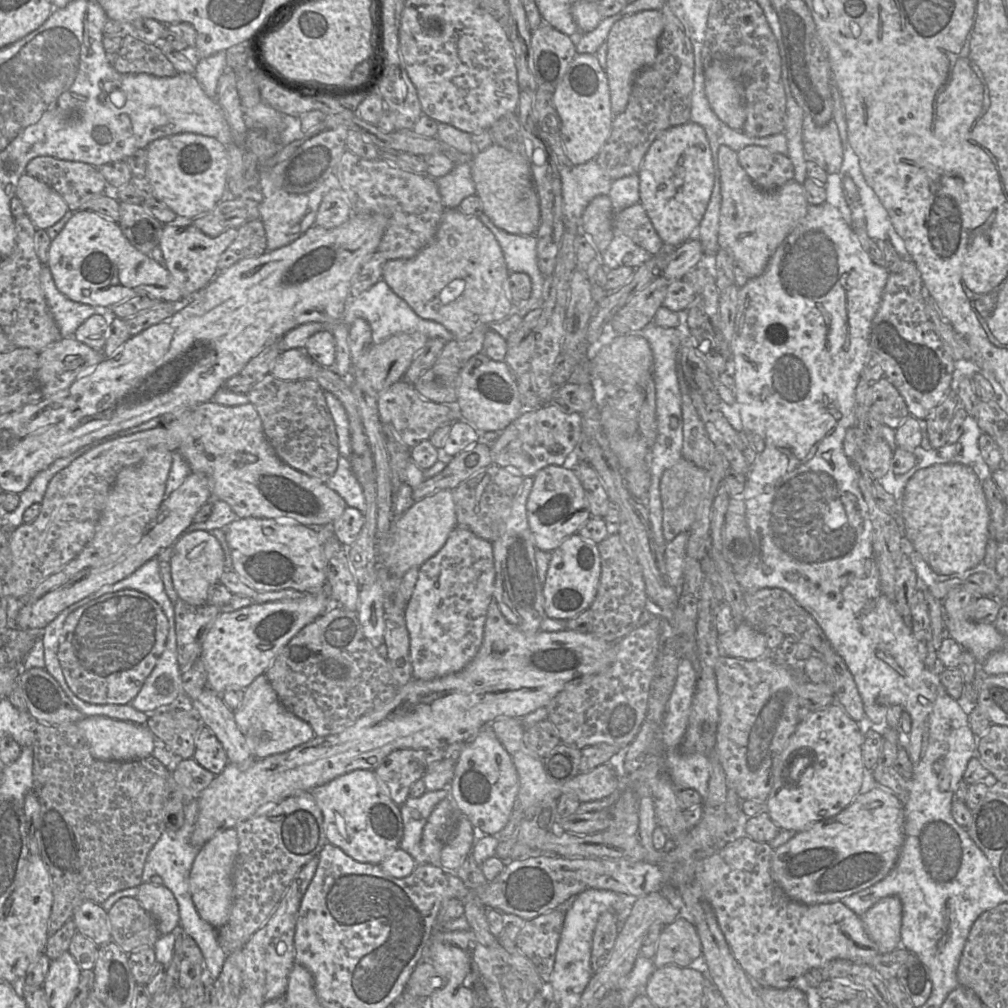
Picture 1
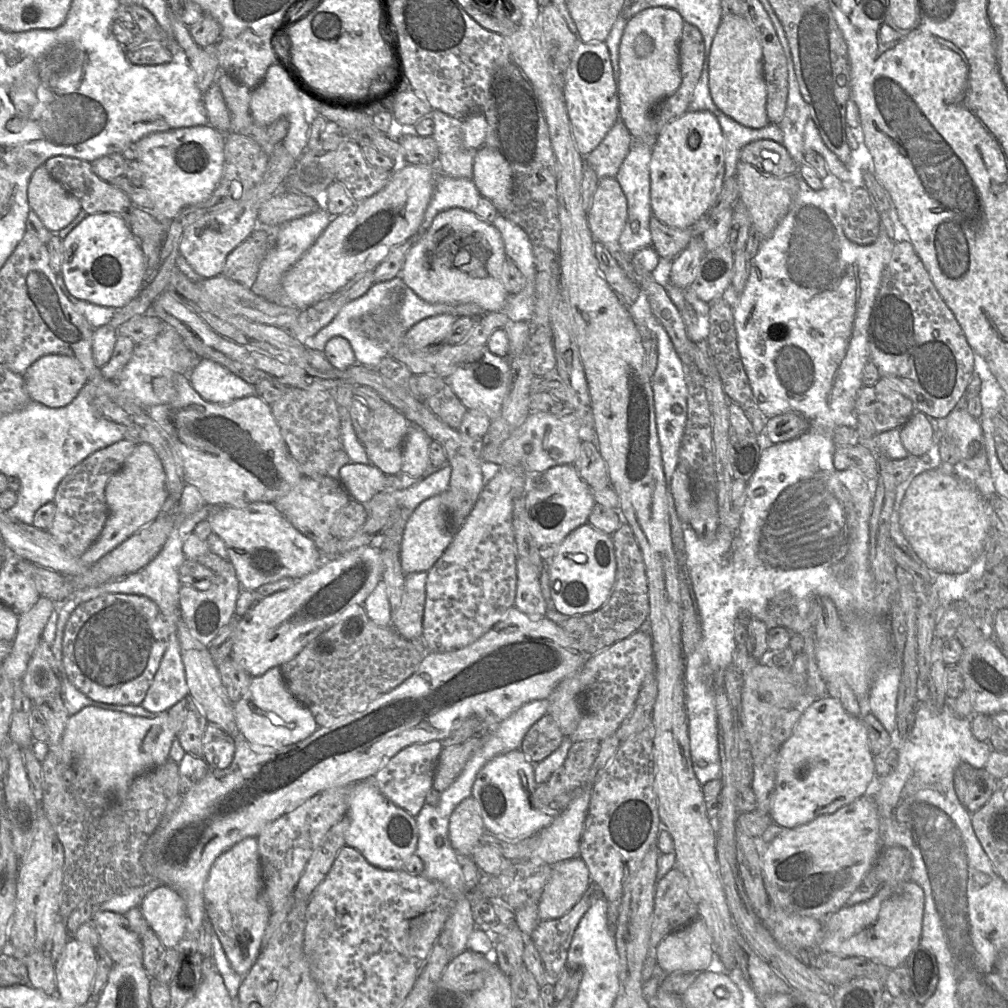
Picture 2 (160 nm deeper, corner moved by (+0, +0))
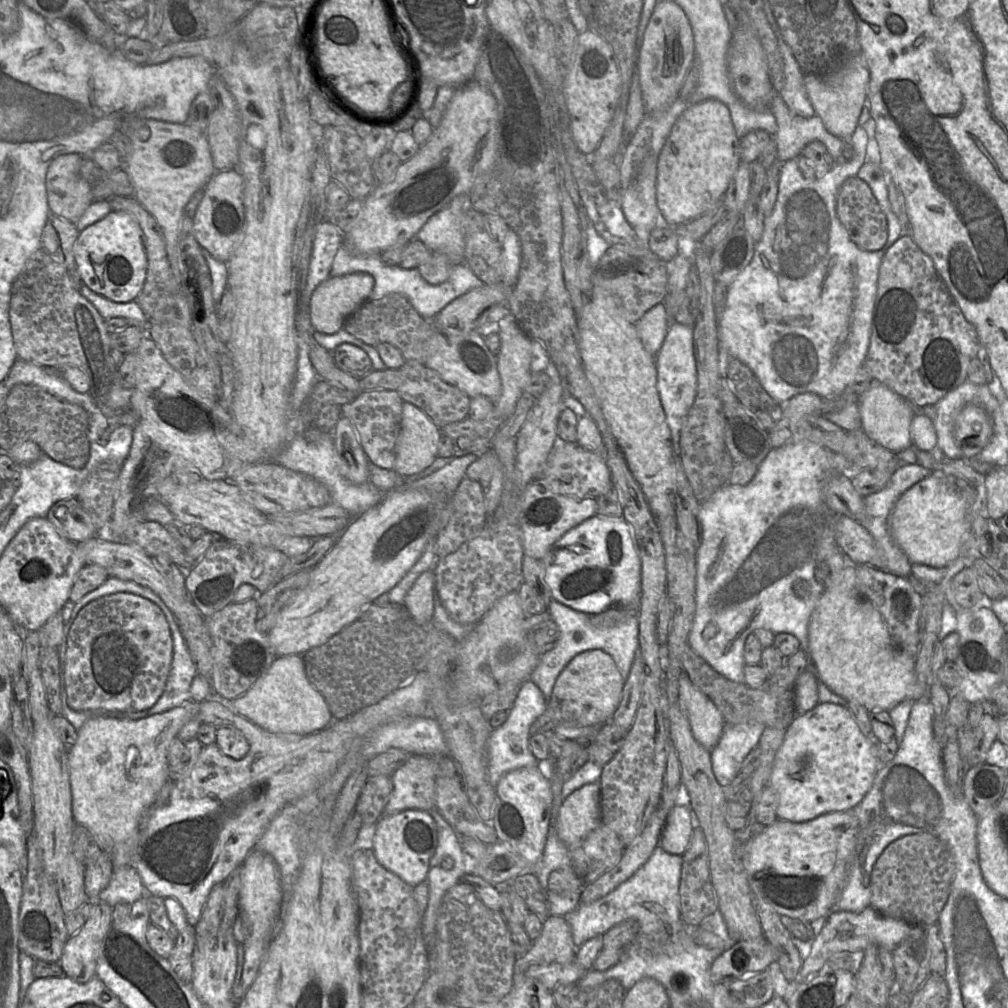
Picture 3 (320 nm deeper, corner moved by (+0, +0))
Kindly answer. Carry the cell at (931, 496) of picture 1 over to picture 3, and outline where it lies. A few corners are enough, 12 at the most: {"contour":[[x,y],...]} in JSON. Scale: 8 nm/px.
{"contour":[[932,472],[896,501],[891,531],[911,563],[967,558],[966,502]]}

